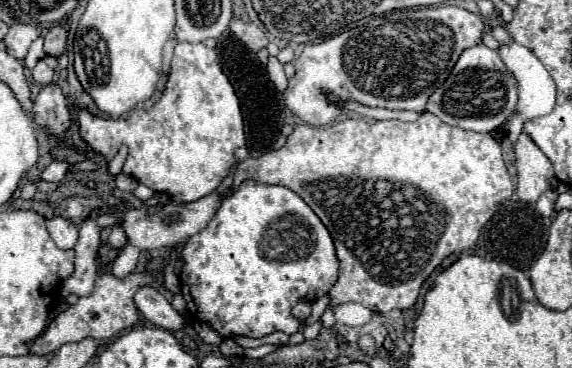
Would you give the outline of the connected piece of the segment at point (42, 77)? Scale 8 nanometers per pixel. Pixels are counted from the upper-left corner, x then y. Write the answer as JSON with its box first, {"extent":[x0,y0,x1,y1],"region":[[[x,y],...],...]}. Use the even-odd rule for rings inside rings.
{"extent":[31,60,53,86],"region":[[[39,60],[31,74],[33,74],[33,80],[35,80],[35,82],[39,82],[41,86],[45,86],[45,84],[49,84],[49,82],[53,80],[53,68],[51,68],[51,66],[47,66],[47,62],[45,62],[45,60]]]}

